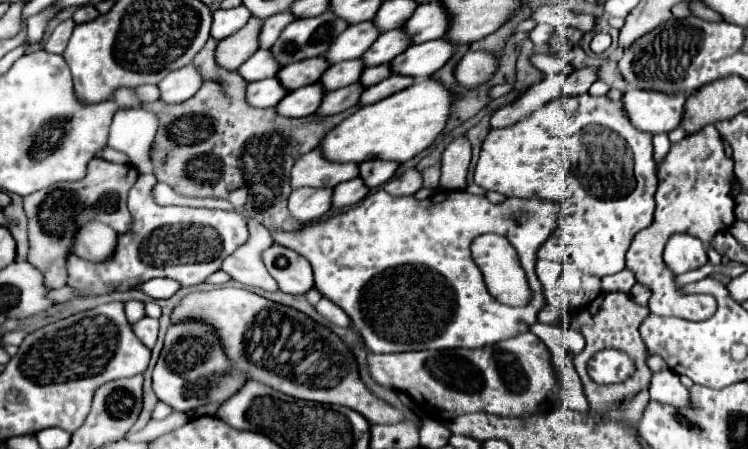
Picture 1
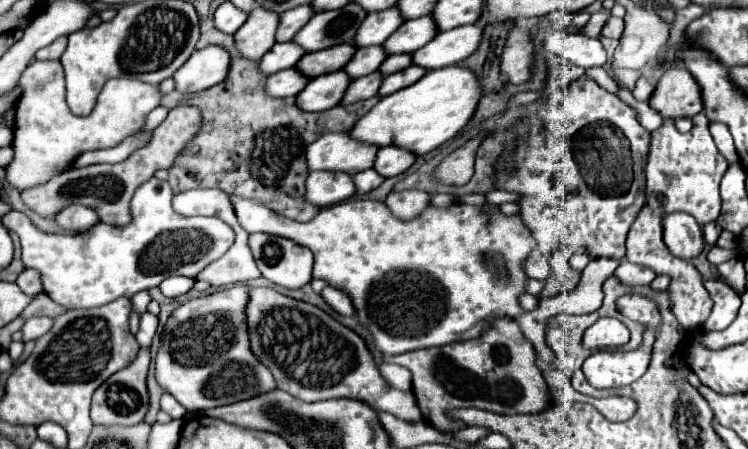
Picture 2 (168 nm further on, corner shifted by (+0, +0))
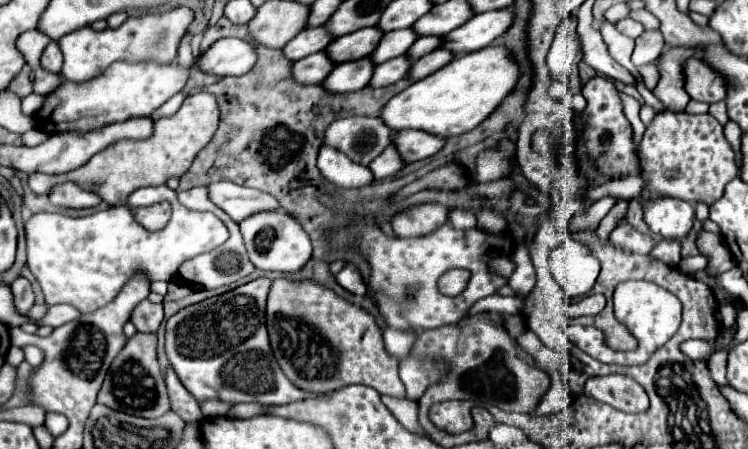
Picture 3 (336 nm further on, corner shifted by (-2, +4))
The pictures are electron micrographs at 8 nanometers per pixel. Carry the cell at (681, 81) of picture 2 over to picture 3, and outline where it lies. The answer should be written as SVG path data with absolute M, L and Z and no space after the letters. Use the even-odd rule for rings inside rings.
M690 57L684 63L684 89L694 101L716 103L726 97L726 81L720 73L712 71L698 57Z

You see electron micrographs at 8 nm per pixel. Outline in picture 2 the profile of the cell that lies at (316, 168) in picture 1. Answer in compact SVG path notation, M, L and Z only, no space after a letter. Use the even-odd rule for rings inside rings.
M324 133L308 145L308 169L360 173L374 167L378 145L366 145L352 139L350 133Z

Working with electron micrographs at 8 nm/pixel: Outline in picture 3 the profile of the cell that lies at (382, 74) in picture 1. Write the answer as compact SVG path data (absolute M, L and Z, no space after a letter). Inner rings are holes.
M420 37L420 39L416 39L416 43L408 49L406 55L412 57L412 59L418 59L418 57L422 57L422 55L438 49L440 45L436 45L436 41L440 41L440 37Z

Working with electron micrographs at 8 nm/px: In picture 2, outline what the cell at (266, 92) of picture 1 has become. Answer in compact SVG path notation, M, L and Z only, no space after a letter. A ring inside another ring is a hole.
M296 67L290 69L282 69L274 75L268 77L266 81L266 93L270 97L292 97L298 91L302 91L306 87L310 79L306 75L302 75Z

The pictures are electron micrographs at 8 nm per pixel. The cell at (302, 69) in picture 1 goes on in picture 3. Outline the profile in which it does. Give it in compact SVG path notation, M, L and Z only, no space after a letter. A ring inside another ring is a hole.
M368 27L368 29L360 29L356 33L344 35L344 37L336 37L328 47L326 53L328 57L338 65L344 61L356 61L362 59L366 55L372 53L372 49L380 43L380 31L376 27Z

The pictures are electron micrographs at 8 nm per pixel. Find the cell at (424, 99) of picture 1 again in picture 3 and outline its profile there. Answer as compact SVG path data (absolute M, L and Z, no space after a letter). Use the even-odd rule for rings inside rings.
M488 45L486 49L454 57L436 73L400 91L382 109L380 119L392 131L418 129L442 139L456 137L478 127L492 113L492 109L496 109L498 103L514 89L518 75L518 65L512 61L510 53L504 47Z

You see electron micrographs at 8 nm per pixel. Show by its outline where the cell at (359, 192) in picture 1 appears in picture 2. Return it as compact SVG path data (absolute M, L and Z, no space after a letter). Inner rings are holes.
M366 169L366 171L360 171L354 175L354 183L356 183L358 193L368 193L368 191L376 189L382 181L384 181L384 177L376 169Z

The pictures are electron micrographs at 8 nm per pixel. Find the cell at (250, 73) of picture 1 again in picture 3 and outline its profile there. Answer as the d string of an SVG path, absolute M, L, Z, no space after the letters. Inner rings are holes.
M324 27L304 29L302 33L298 33L294 39L290 39L286 43L282 53L290 61L298 61L298 59L304 59L304 57L308 57L308 55L312 55L316 51L324 51L330 41L332 41L332 37L326 33Z

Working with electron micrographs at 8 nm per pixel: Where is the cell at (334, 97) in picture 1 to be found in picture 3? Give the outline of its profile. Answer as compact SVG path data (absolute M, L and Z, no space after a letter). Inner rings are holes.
M400 55L396 59L390 59L386 63L380 63L374 67L374 75L370 79L370 87L372 89L378 89L378 87L386 87L386 85L392 85L396 83L398 79L406 77L408 75L408 69L410 69L410 59L406 55Z

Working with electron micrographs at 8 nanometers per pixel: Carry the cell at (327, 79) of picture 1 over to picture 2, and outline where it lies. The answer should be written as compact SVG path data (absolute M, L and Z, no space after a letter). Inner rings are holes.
M374 45L374 47L366 47L366 49L358 49L356 55L352 57L352 61L344 67L344 71L352 77L352 79L358 79L358 77L364 77L364 75L370 75L374 71L378 71L378 67L384 63L386 59L386 51L382 49L382 45Z

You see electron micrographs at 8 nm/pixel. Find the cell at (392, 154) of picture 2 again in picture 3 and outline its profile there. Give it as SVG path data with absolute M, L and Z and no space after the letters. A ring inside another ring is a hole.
M398 131L392 143L400 159L408 165L438 153L446 141L440 137L426 137L426 133L420 133L420 131Z

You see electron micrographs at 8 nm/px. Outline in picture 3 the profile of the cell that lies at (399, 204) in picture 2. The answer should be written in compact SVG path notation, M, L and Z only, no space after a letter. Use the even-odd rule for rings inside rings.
M440 203L412 205L392 217L392 229L400 237L420 237L448 221L448 209Z

